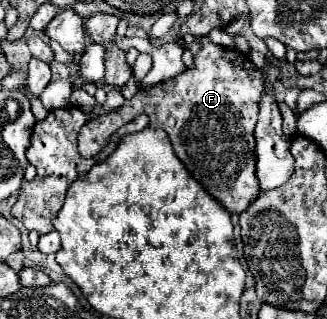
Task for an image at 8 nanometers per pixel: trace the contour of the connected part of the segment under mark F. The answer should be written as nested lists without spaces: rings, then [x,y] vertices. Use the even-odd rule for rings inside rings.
[[[207,37],[201,39],[201,47],[193,59],[193,69],[155,87],[141,87],[135,97],[125,101],[115,113],[101,115],[83,125],[79,131],[79,153],[81,157],[97,155],[119,127],[145,113],[149,127],[159,127],[169,135],[175,155],[183,161],[193,179],[229,213],[241,213],[259,195],[253,129],[263,97],[263,73],[251,63],[249,55],[215,45]]]

